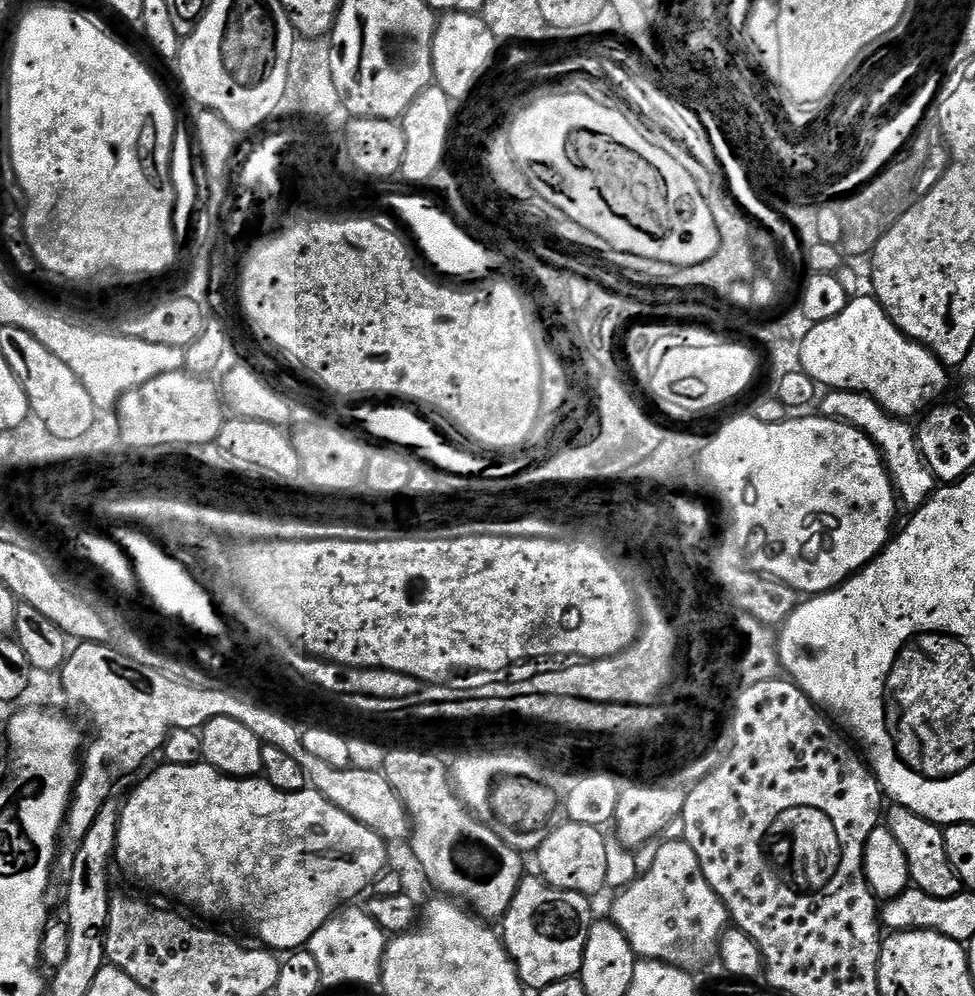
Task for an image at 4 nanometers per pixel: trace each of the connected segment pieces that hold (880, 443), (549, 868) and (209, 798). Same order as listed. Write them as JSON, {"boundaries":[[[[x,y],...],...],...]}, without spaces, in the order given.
{"boundaries":[[[[836,390],[831,393],[827,411],[837,420],[845,420],[855,428],[862,429],[879,448],[884,464],[888,468],[888,477],[892,480],[892,487],[901,505],[908,510],[920,508],[931,497],[938,487],[938,481],[928,469],[923,454],[920,453],[920,443],[916,440],[917,429],[912,428],[907,419],[891,416],[878,402],[865,396],[860,390]]],[[[573,820],[557,823],[546,842],[542,842],[542,846],[536,849],[534,859],[540,867],[539,875],[555,888],[574,890],[589,898],[595,897],[595,892],[605,891],[606,835],[600,828],[586,826]]],[[[167,762],[161,763],[157,772],[152,772],[132,793],[128,801],[123,801],[120,809],[120,829],[116,839],[115,863],[124,872],[129,872],[136,880],[141,880],[148,888],[156,892],[169,892],[177,896],[184,904],[205,912],[208,916],[237,916],[242,923],[248,924],[248,928],[260,939],[263,947],[277,953],[289,954],[297,949],[303,949],[318,934],[323,924],[345,906],[351,905],[355,896],[367,893],[372,884],[389,867],[388,848],[389,845],[374,830],[362,826],[350,814],[338,810],[322,794],[315,790],[302,792],[283,792],[273,784],[269,784],[263,778],[241,778],[239,776],[227,776],[214,766],[206,763],[195,764],[194,766],[174,766]]]]}

